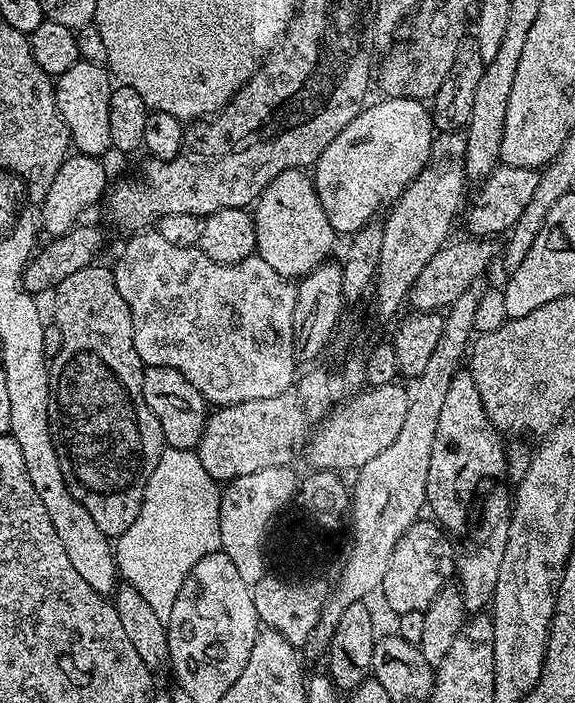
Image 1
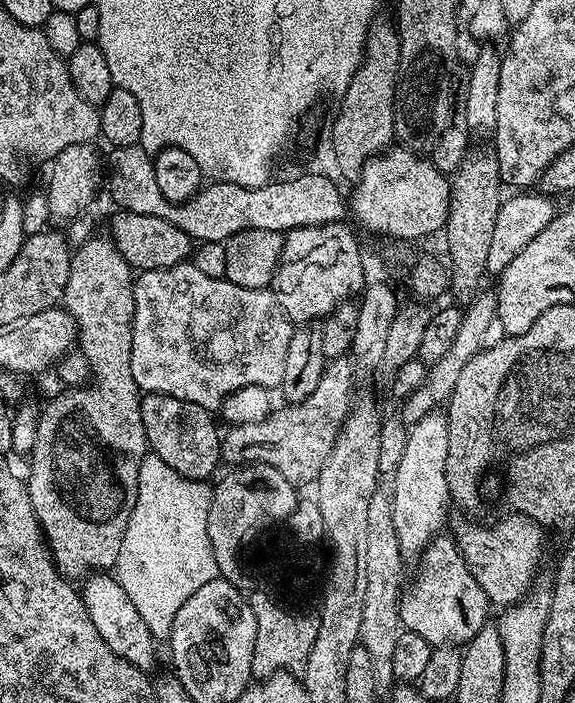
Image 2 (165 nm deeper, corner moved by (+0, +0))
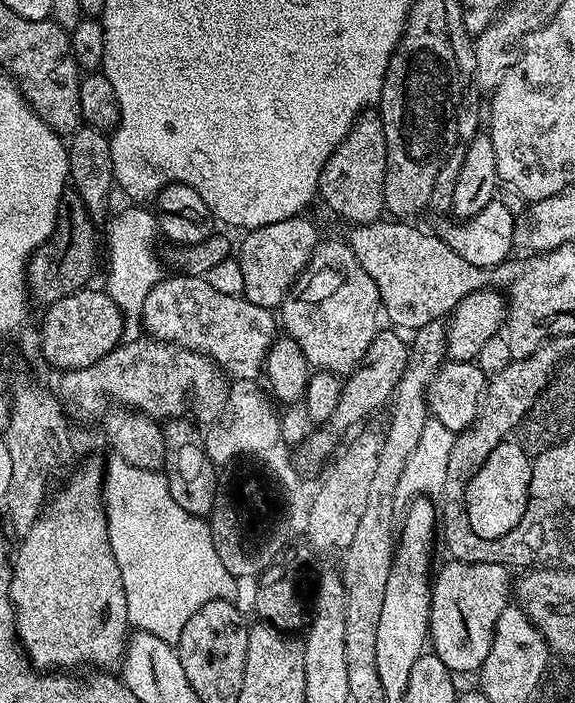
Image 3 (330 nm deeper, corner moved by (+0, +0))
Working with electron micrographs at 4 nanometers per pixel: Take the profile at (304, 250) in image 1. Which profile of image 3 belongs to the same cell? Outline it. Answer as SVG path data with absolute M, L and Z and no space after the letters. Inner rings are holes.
M343 239L328 240L316 245L310 262L304 272L292 283L292 288L286 294L278 309L278 320L283 331L302 350L313 369L332 372L334 375L346 378L362 362L366 350L370 350L370 342L374 342L378 325L376 319L381 319L380 295L378 286L374 286L374 278L362 270L358 258Z

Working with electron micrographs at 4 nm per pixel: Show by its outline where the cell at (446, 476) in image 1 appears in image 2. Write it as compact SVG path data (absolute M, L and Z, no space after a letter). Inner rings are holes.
M508 514L505 520L489 528L480 524L483 523L464 518L454 531L456 545L460 547L466 566L470 566L470 574L474 574L478 586L482 586L482 594L486 594L489 605L496 607L497 604L500 610L510 608L533 591L536 571L544 560L545 529L530 517L519 514Z

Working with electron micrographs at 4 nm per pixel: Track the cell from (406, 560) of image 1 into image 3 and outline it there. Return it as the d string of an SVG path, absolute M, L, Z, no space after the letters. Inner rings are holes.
M449 559L444 569L435 573L432 581L432 609L430 610L430 622L428 623L428 635L430 637L431 651L436 653L442 662L453 674L460 672L479 673L481 666L486 662L486 654L490 654L490 642L494 642L494 626L502 610L510 603L510 593L514 584L508 575L509 569L502 564L490 562L478 562L467 564L461 560Z

